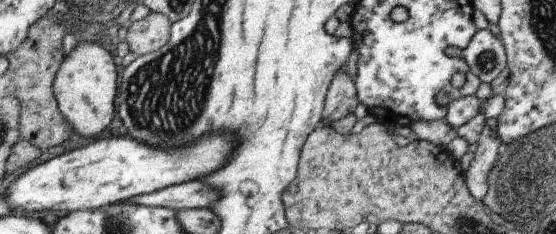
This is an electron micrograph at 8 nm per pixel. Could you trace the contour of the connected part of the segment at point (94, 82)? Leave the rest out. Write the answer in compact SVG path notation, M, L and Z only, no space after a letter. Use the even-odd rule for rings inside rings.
M76 40L74 48L61 59L54 76L53 94L74 134L92 137L110 123L116 95L115 61L100 44L86 40Z

